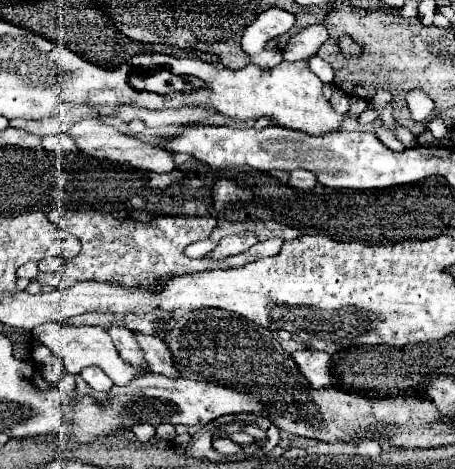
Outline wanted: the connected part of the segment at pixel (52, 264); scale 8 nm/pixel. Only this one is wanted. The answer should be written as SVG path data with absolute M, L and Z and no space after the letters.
M44 258L38 262L38 268L40 268L40 272L54 272L54 270L62 270L64 264L66 262L60 258Z

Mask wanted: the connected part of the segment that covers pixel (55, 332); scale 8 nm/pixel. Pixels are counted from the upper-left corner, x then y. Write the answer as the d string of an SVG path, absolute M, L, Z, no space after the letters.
M52 320L52 322L46 322L46 324L40 324L40 326L32 328L32 334L34 334L34 338L38 338L42 344L46 344L64 362L64 366L66 366L69 374L80 374L82 368L98 366L98 368L102 368L114 380L116 386L124 386L124 384L128 384L128 380L132 380L132 378L142 374L140 370L136 370L134 366L126 364L118 356L110 336L100 326L70 326L64 320L62 322L60 320L58 322Z

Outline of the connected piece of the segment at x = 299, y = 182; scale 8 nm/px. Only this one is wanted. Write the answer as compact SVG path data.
M292 170L290 172L290 180L288 180L288 186L292 188L300 188L300 190L312 190L314 186L318 184L316 176L308 170Z

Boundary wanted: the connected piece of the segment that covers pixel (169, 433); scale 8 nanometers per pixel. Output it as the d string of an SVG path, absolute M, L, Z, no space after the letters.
M162 423L156 428L156 436L162 440L172 442L176 437L175 426L168 423Z

